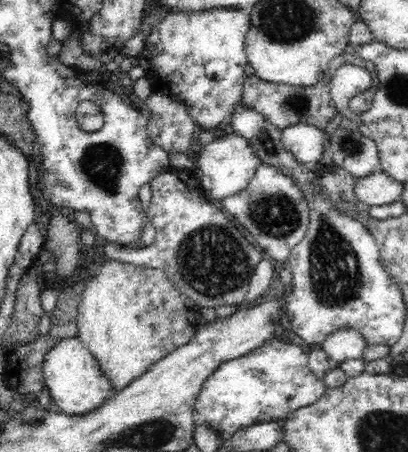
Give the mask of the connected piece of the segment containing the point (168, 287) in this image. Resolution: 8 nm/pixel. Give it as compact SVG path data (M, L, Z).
M105 260L99 266L97 276L85 282L83 298L79 298L77 310L78 337L96 357L101 371L113 383L115 392L132 383L174 348L189 342L200 325L200 306L178 290L165 271L117 260Z

